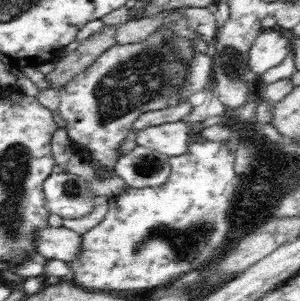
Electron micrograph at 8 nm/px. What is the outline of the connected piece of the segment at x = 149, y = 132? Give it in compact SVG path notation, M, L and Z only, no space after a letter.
M188 119L145 127L137 131L137 145L170 157L184 155L190 147Z

